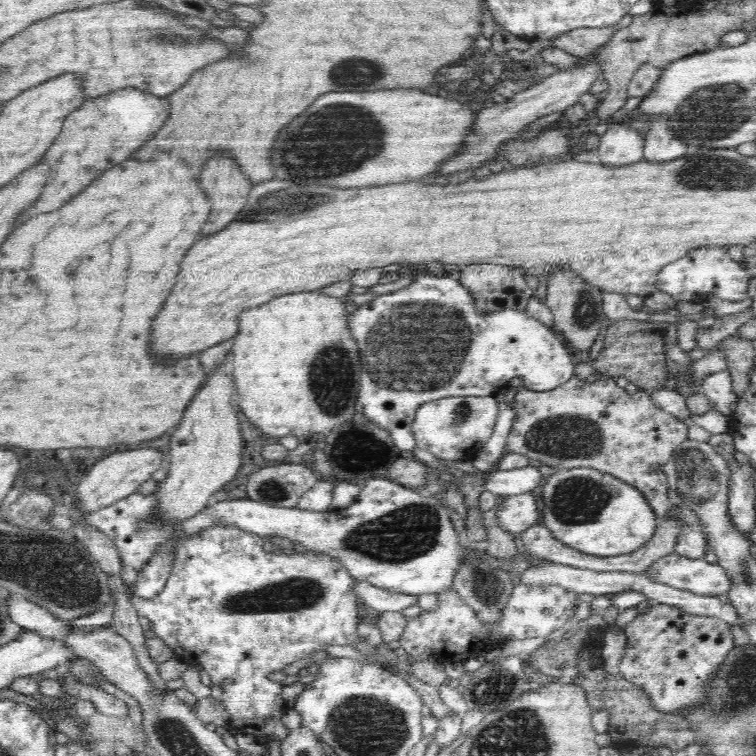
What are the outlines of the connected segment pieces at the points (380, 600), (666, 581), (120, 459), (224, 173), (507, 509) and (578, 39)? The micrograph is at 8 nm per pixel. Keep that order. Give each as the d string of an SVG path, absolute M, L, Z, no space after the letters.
M355 580L355 596L362 600L364 605L368 605L380 613L400 612L404 608L418 605L416 595L385 590L364 581Z
M675 553L662 556L662 559L656 560L650 568L642 573L653 582L702 596L718 597L723 593L728 594L730 588L732 588L730 575L728 575L728 572L724 572L724 569L718 563L710 564L704 559L690 559Z
M126 448L126 450L115 452L110 450L106 458L95 463L87 471L87 474L82 476L75 491L75 504L80 511L90 513L133 495L138 492L138 486L151 479L152 474L160 468L160 464L166 459L167 454L163 454L157 448Z
M218 154L218 156L210 158L210 162L204 164L202 174L200 174L200 186L202 186L204 192L208 192L206 196L212 202L212 212L208 216L206 226L202 228L202 234L204 236L214 234L214 232L220 232L230 222L234 222L236 220L236 214L246 206L246 196L248 196L248 190L252 188L250 180L240 172L238 164L232 158L224 156L224 154Z
M532 491L506 497L498 506L497 520L508 533L517 535L538 525L540 510Z
M625 14L616 24L598 28L576 28L558 38L553 38L550 47L558 48L580 57L584 60L590 58L597 49L601 49L606 42L621 28L628 26L632 15Z

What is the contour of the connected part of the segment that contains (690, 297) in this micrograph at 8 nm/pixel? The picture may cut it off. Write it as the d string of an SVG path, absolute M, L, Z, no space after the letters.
M695 248L683 256L682 260L675 260L662 267L656 275L655 283L658 291L669 294L678 303L698 304L711 296L738 302L748 297L748 280L751 277L746 270L740 265L739 260L730 257L727 248Z

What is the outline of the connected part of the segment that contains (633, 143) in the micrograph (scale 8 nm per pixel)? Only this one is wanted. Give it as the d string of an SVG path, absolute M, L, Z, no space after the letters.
M629 119L612 124L605 131L599 142L599 147L593 153L596 162L614 166L624 166L635 163L643 159L643 148L645 139L640 132L630 127Z

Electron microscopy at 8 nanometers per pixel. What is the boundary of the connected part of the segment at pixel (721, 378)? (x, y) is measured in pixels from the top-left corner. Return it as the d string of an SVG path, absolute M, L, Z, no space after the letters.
M728 369L706 375L701 382L701 390L708 396L714 409L731 418L738 404L738 396L732 388L732 377Z

